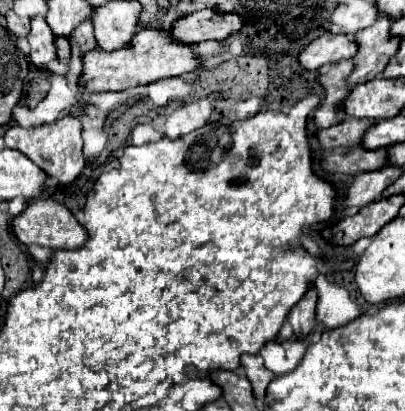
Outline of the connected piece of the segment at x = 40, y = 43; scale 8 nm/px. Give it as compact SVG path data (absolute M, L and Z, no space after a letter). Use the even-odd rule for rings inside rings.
M43 16L31 18L31 30L27 34L27 40L29 40L29 46L31 46L31 60L33 60L35 66L41 68L41 64L57 58L55 44L53 44L55 36L53 36L53 32L47 26Z

